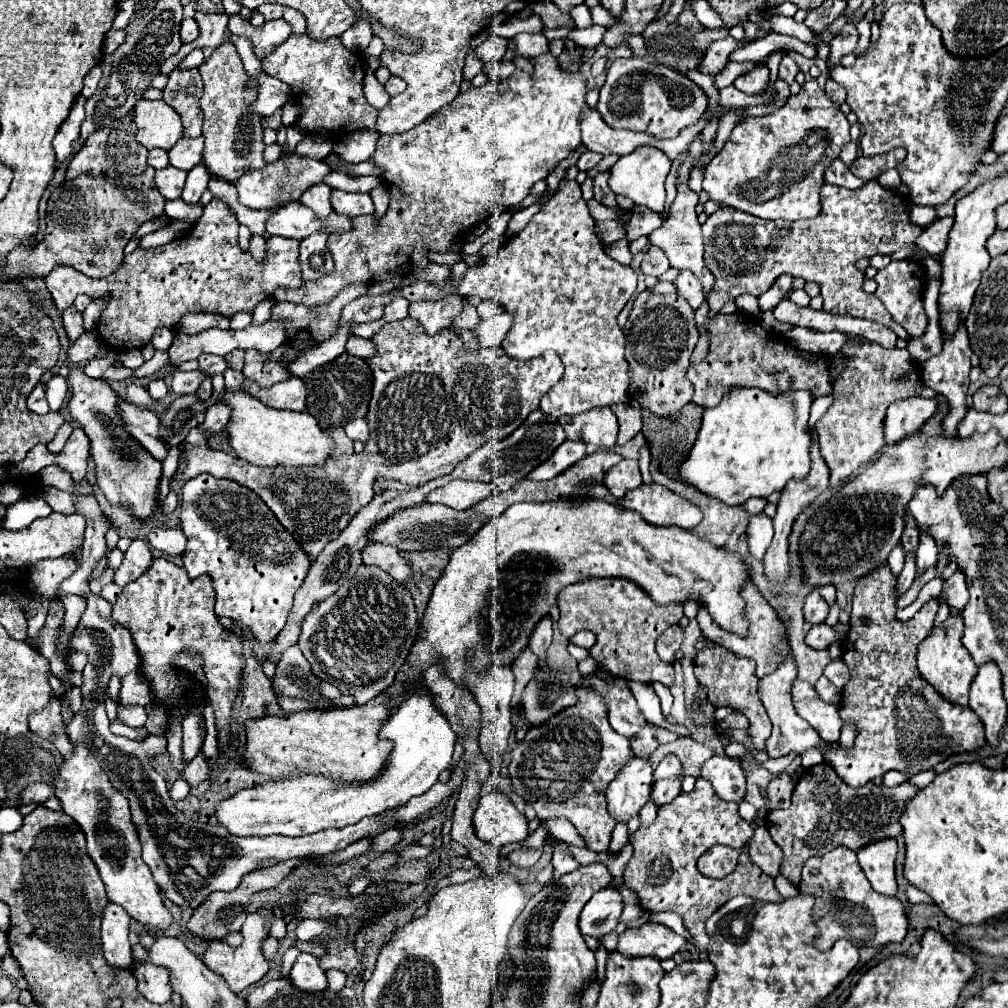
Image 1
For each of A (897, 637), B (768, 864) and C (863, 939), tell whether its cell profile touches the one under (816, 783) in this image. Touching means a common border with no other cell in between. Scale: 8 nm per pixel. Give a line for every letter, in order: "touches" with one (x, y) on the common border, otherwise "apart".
A: touches (842, 779)
B: touches (777, 845)
C: touches (822, 855)

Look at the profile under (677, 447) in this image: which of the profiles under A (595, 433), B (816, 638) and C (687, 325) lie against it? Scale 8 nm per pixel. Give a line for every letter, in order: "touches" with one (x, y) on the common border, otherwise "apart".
A: apart
B: apart
C: touches (665, 415)

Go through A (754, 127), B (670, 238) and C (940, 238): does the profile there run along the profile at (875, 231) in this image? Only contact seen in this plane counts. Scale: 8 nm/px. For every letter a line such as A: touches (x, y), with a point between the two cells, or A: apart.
A: touches (779, 218)
B: touches (704, 261)
C: touches (916, 239)

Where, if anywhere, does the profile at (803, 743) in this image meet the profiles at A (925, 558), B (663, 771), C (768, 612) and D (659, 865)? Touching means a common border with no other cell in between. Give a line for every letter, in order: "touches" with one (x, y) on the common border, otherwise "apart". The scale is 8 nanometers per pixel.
A: apart
B: apart
C: touches (776, 665)
D: apart

